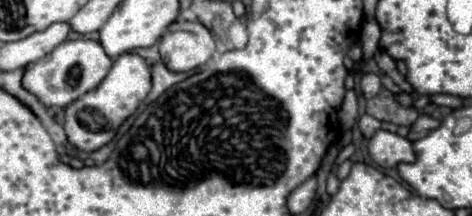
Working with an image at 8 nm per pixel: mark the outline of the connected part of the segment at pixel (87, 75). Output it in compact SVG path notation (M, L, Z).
M90 39L64 41L54 51L44 55L40 61L26 67L22 77L22 87L30 91L46 109L52 107L64 109L80 95L92 91L92 87L98 87L100 79L104 79L104 75L108 73L108 67L112 67L112 59L104 55L104 49L100 47L98 41L90 41Z

